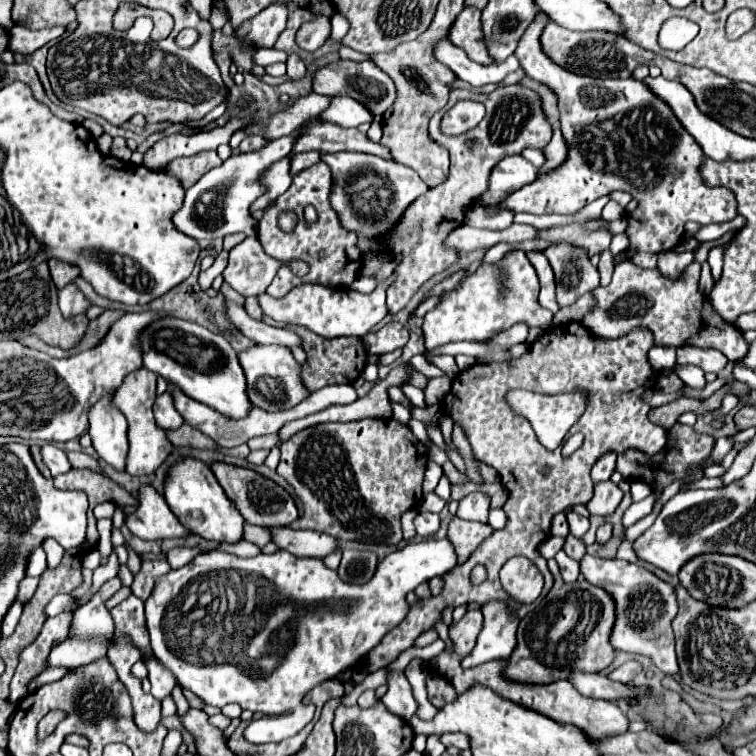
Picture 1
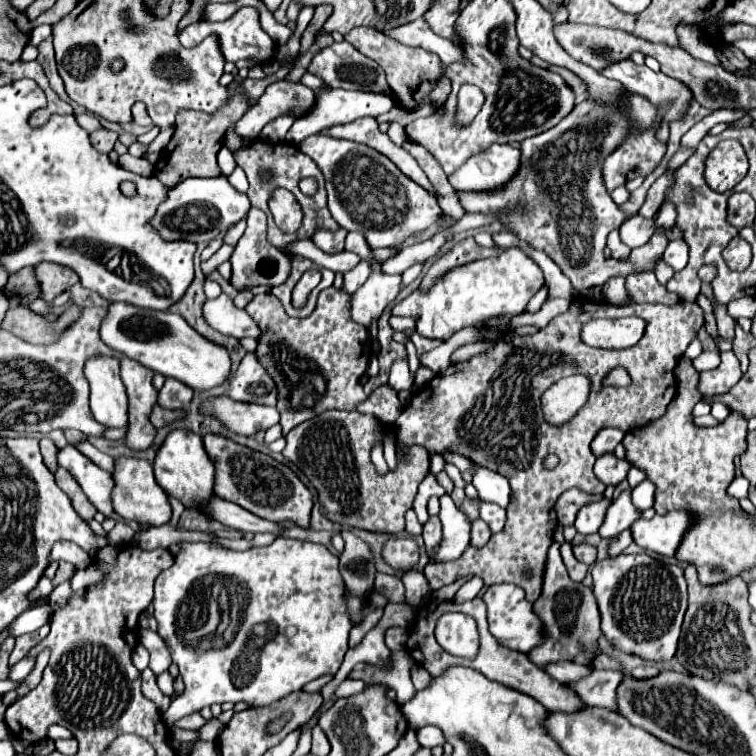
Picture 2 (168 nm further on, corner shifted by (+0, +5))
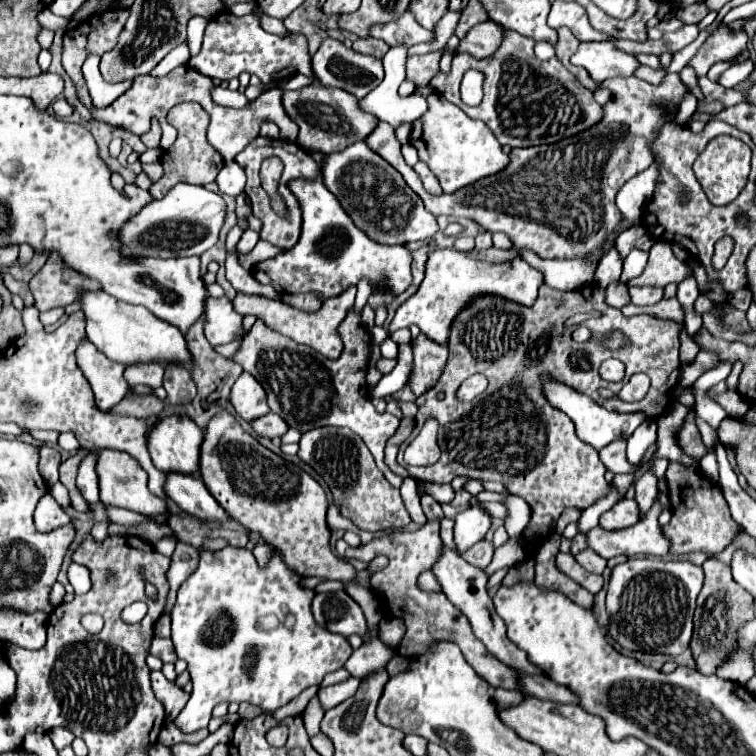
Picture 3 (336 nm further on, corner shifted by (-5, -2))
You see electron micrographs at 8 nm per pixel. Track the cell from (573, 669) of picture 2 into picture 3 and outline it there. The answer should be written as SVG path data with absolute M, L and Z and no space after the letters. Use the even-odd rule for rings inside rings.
M445 546L445 552L441 556L441 562L435 564L433 568L435 576L439 578L441 582L441 588L445 592L445 596L467 616L471 628L473 628L473 634L485 644L485 648L497 658L501 660L503 664L509 664L511 668L525 668L525 672L537 672L537 674L543 674L539 668L533 668L533 664L529 664L529 660L525 660L525 652L521 652L517 646L511 644L511 640L507 638L505 634L505 624L503 620L497 616L495 612L495 606L493 606L493 600L491 596L487 594L487 572L481 570L481 568L475 568L471 564L467 564L465 560L461 560L461 556L453 550L449 550Z

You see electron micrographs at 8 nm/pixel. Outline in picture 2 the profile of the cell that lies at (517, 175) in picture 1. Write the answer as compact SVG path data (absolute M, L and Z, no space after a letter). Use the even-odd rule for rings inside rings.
M492 145L488 151L468 159L448 179L456 191L492 193L502 189L520 171L520 149L510 145Z

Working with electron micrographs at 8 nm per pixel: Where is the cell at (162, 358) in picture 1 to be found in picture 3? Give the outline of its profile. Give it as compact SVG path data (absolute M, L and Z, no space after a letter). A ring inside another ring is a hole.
M81 292L79 296L81 310L85 314L85 326L87 326L87 338L109 358L115 362L121 362L125 366L135 362L149 362L157 360L161 364L167 364L169 360L191 364L191 356L185 344L185 338L181 332L169 322L159 320L153 316L147 308L133 306L127 302L119 302L107 292Z

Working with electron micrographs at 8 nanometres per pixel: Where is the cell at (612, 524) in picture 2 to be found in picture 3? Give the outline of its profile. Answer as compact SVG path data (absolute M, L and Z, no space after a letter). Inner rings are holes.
M647 468L637 480L635 480L635 500L641 504L641 516L653 506L653 500L657 496L657 476L651 468Z

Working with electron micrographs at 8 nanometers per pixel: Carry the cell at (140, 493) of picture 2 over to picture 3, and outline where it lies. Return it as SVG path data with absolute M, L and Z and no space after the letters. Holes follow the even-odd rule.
M111 448L97 450L95 472L99 476L99 490L101 490L101 502L103 504L121 506L121 508L135 510L135 512L147 514L147 516L167 514L167 504L161 498L157 498L155 494L149 492L149 488L147 488L147 474L139 466L139 462L133 456L129 456L127 452L111 450Z

